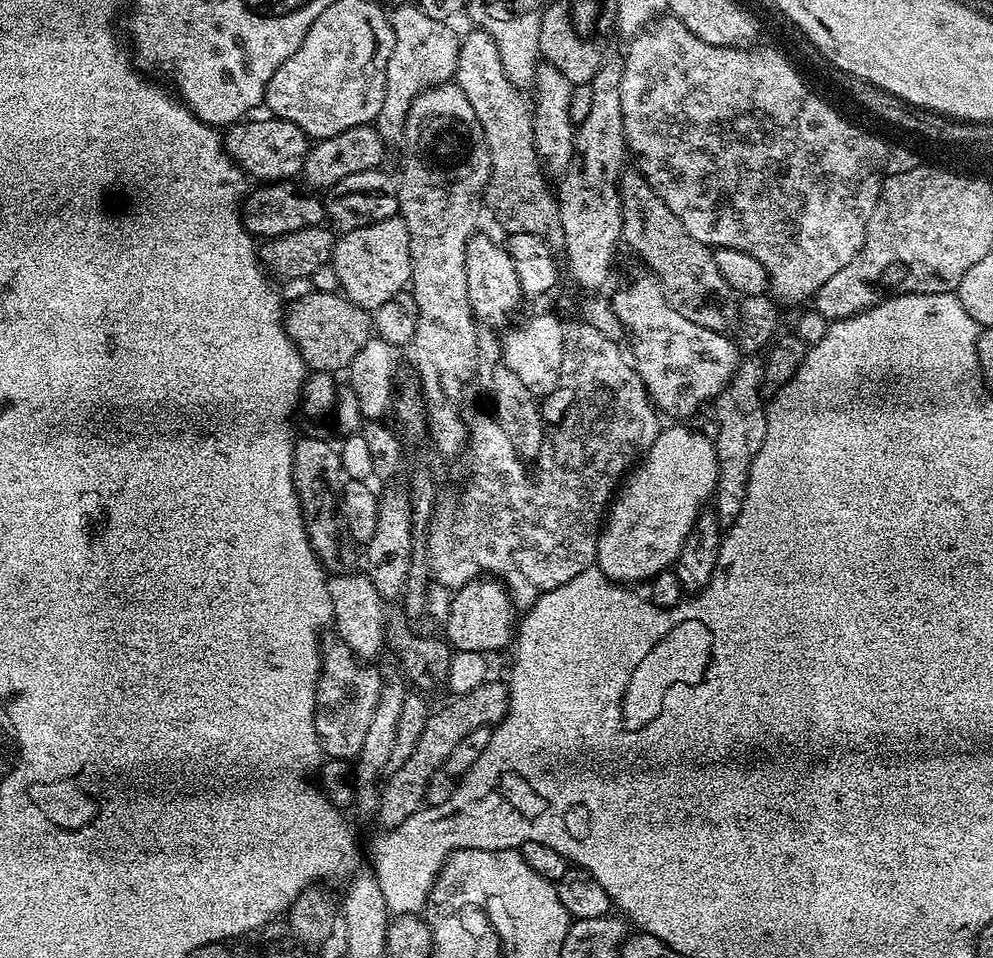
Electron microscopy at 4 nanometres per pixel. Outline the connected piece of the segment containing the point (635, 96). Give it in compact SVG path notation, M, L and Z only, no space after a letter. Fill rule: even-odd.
M671 14L661 15L643 28L637 36L627 41L628 53L622 56L622 118L624 119L624 139L629 153L636 155L635 167L648 179L651 186L678 214L682 226L698 238L698 242L717 248L733 248L750 254L750 258L758 258L768 275L770 292L777 301L789 300L796 304L799 300L811 301L816 291L825 285L838 270L850 266L850 262L862 250L862 242L866 238L866 226L870 222L870 214L874 214L874 206L880 197L880 188L884 185L886 169L884 163L890 156L890 150L881 146L877 140L869 139L856 128L848 127L839 116L824 106L815 96L805 92L803 84L793 75L779 54L776 46L770 48L752 48L756 46L733 46L723 48L710 42L702 42L679 20Z

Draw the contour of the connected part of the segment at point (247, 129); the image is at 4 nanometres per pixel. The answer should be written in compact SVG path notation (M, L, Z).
M248 118L243 122L237 122L227 129L224 137L224 148L228 155L232 157L235 163L240 165L240 169L244 171L253 181L256 182L288 182L293 179L292 175L299 173L303 169L308 150L310 147L310 137L306 135L298 126L294 126L294 122L286 122L285 120L277 120L275 118L267 118L268 120L252 120L256 118Z

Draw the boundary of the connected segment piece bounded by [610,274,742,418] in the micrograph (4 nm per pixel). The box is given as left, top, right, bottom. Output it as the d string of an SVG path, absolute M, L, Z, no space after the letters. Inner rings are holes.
M651 274L636 276L625 288L620 288L616 293L611 293L612 309L620 319L625 333L632 335L632 352L630 356L635 361L634 367L637 374L642 378L644 388L657 409L665 417L684 418L680 416L692 416L699 410L700 404L715 401L720 391L728 385L732 375L742 359L742 353L735 339L724 337L723 331L707 329L706 326L694 325L687 318L667 304L663 296L662 286L658 278Z

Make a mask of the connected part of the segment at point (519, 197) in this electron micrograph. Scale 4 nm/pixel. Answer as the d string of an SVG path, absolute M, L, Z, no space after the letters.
M472 30L468 37L465 35L461 39L454 80L466 94L470 106L474 106L490 150L492 169L486 189L486 208L496 215L505 233L525 232L549 242L563 241L558 196L553 189L552 192L548 189L549 177L536 153L533 113L520 97L523 96L521 89L506 78L498 46L494 46L486 33Z

